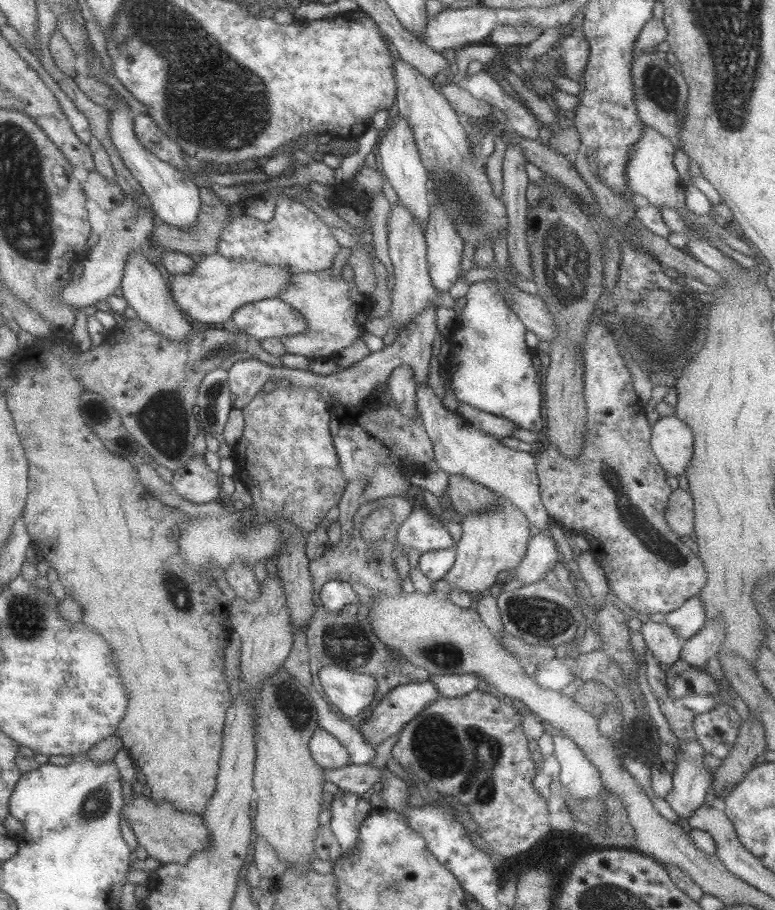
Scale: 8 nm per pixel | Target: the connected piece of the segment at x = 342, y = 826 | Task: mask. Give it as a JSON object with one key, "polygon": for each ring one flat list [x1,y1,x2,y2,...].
{"polygon":[[341,790,341,795,333,794,330,803,331,819,327,822,331,834,335,835,340,850,351,854,355,850,360,825,373,810,368,801,360,795]]}

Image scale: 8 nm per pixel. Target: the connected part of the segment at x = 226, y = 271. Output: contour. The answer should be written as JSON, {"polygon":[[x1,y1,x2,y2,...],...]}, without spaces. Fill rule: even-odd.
{"polygon":[[214,253,198,258,195,267,187,273,170,274,167,282,177,308,189,320,208,324,229,320,231,314,243,304,277,296,287,286,290,276,288,270,275,266,264,266,257,262,234,262]]}

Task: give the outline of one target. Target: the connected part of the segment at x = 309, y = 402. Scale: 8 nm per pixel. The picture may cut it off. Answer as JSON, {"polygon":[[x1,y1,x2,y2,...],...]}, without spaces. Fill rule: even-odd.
{"polygon":[[278,383,275,388,269,392,264,392,259,390,251,400,241,407,241,412,244,420,244,425,242,428,242,433,236,443,233,445,232,450,234,452,234,462,236,466,236,477,239,479,241,484,248,490,252,498,252,507,260,513,263,513,263,517,269,519,277,518,277,516,283,516,285,520,293,522,297,528,301,531,315,532,315,528,321,524,322,518,333,508,333,506,338,506,339,499,341,498,342,492,345,488,345,480,343,479,342,472,339,468,339,459,335,454,335,447,331,442,331,435,329,434,329,420,330,413,329,407,327,406,325,400,319,396,319,392,311,390,311,388,303,388,303,386,295,386,291,383]]}

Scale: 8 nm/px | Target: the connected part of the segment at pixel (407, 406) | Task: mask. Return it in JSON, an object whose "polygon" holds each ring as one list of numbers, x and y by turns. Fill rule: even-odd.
{"polygon":[[407,366,395,367,387,379,387,388,393,398,393,404,397,406,399,414,403,414,407,420,411,420,417,414,415,386,413,370]]}

